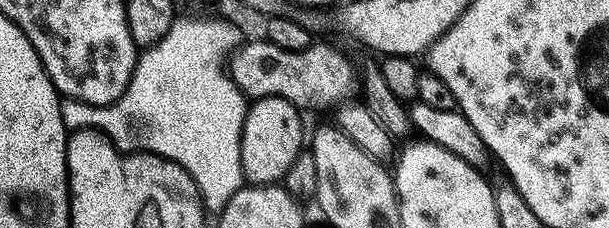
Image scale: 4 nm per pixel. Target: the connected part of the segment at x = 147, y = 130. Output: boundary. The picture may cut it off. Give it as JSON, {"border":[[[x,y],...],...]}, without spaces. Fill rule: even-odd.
{"border":[[[178,17],[159,44],[140,51],[137,67],[120,100],[110,106],[92,106],[62,97],[61,115],[66,131],[99,130],[122,152],[148,152],[178,162],[195,180],[206,211],[220,212],[245,182],[241,167],[241,133],[247,99],[227,73],[227,59],[242,41],[243,35],[221,18]]]}

